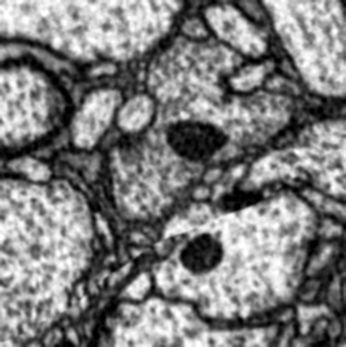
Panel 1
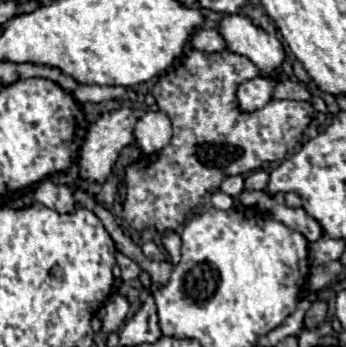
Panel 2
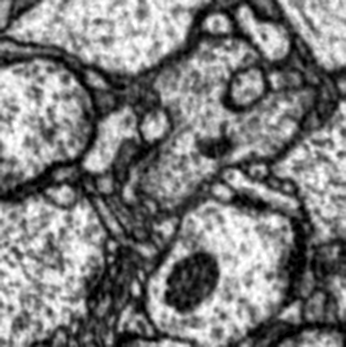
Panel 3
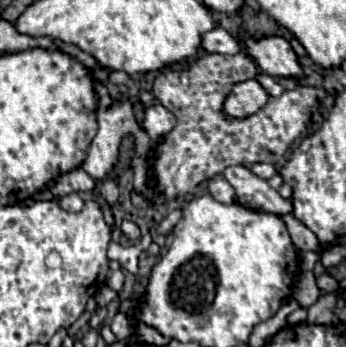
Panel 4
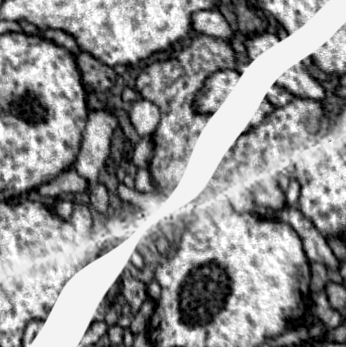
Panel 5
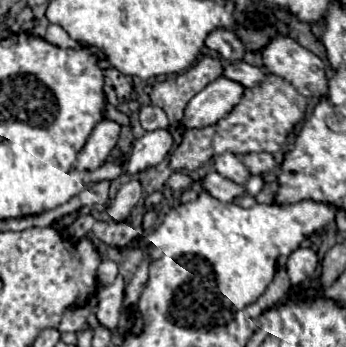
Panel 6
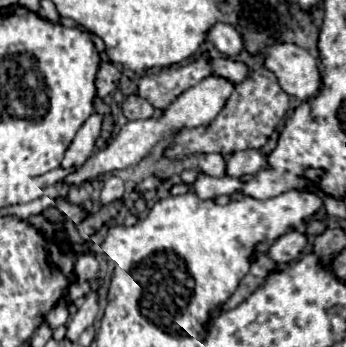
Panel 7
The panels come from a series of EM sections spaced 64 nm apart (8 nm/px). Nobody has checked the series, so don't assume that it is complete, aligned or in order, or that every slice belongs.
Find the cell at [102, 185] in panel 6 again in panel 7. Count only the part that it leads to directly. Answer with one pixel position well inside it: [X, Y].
[79, 194]

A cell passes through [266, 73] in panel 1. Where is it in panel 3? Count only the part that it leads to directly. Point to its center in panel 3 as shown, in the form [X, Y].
[249, 86]

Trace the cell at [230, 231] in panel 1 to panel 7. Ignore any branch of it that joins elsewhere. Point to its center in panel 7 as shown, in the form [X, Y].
[157, 282]

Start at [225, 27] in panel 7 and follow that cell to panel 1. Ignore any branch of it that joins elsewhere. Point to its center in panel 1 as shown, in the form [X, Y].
[195, 28]

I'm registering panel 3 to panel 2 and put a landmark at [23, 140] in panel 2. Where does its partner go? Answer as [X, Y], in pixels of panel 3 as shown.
[29, 118]

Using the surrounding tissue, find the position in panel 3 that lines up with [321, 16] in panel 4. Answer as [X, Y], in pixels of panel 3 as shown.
[327, 11]

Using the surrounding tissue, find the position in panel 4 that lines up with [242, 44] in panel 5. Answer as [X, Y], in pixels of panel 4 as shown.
[255, 58]

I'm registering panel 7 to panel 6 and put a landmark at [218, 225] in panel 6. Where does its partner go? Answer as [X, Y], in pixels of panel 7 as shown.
[194, 219]

